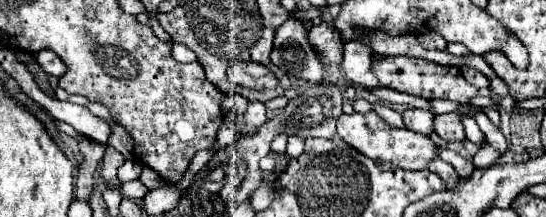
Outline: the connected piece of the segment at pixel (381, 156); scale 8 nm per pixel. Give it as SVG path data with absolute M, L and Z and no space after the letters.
M370 111L370 113L352 113L352 115L342 113L336 121L336 127L338 127L338 135L348 145L352 145L360 153L364 153L366 157L376 159L376 161L392 161L394 165L398 165L402 169L426 171L428 163L434 157L438 157L438 145L432 141L430 135L420 135L420 133L408 131L404 127L402 129L390 127L374 111Z

